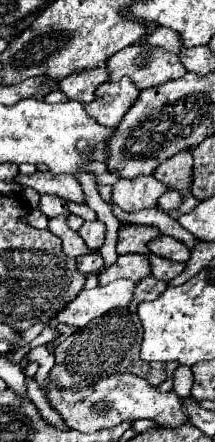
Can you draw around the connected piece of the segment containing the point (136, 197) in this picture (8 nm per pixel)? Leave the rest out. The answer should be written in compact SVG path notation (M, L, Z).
M135 176L131 180L119 180L113 186L113 202L125 212L157 208L157 200L167 190L169 188L153 176Z

